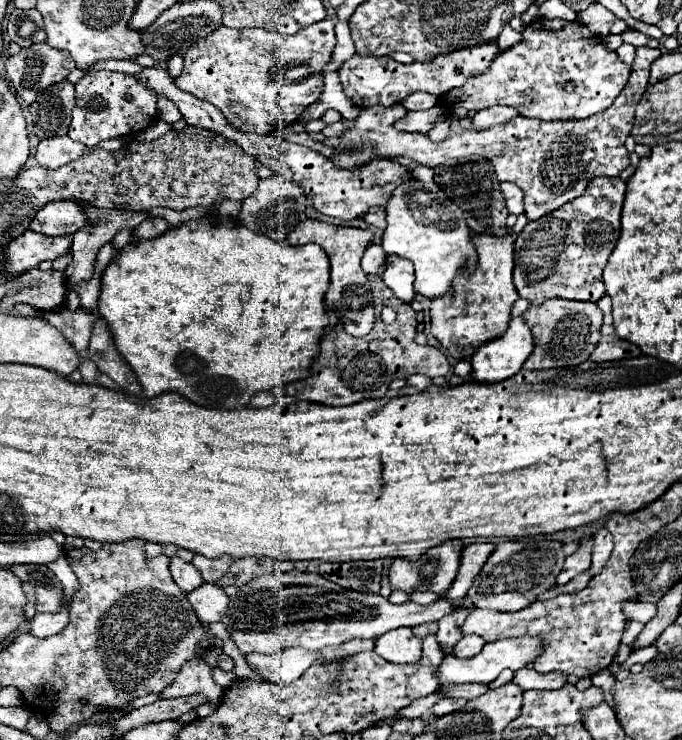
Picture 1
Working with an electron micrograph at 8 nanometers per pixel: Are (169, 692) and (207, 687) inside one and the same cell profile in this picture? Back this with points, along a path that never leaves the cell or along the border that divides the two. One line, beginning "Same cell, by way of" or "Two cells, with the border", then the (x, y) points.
Same cell, by way of (188, 688)

